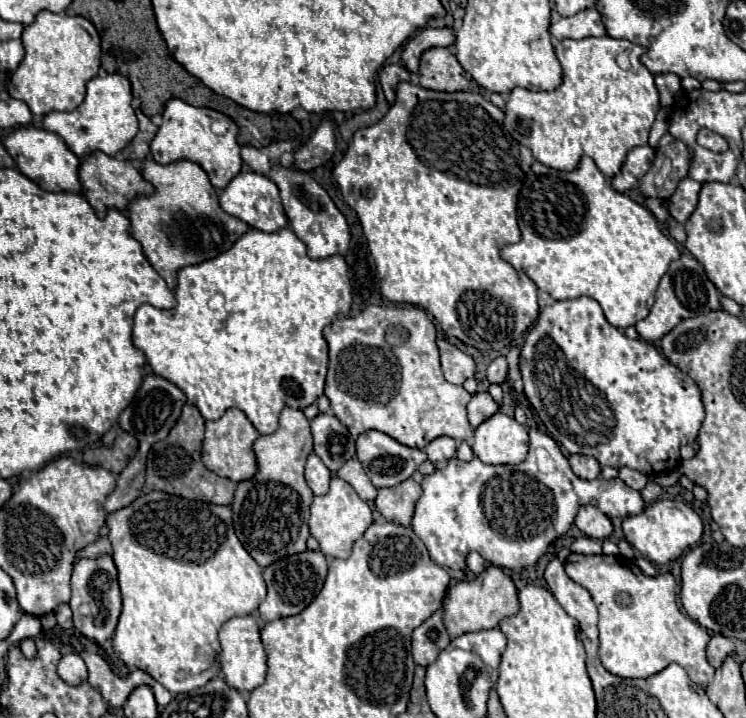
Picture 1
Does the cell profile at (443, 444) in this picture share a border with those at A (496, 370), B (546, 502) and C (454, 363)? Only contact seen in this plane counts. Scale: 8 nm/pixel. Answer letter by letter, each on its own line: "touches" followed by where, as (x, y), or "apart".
A: apart
B: touches (446, 463)
C: apart

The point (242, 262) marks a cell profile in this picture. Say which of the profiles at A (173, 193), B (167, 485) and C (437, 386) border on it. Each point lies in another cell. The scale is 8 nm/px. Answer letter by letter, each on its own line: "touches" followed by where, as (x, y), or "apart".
A: touches (208, 259)
B: touches (197, 409)
C: touches (327, 347)

